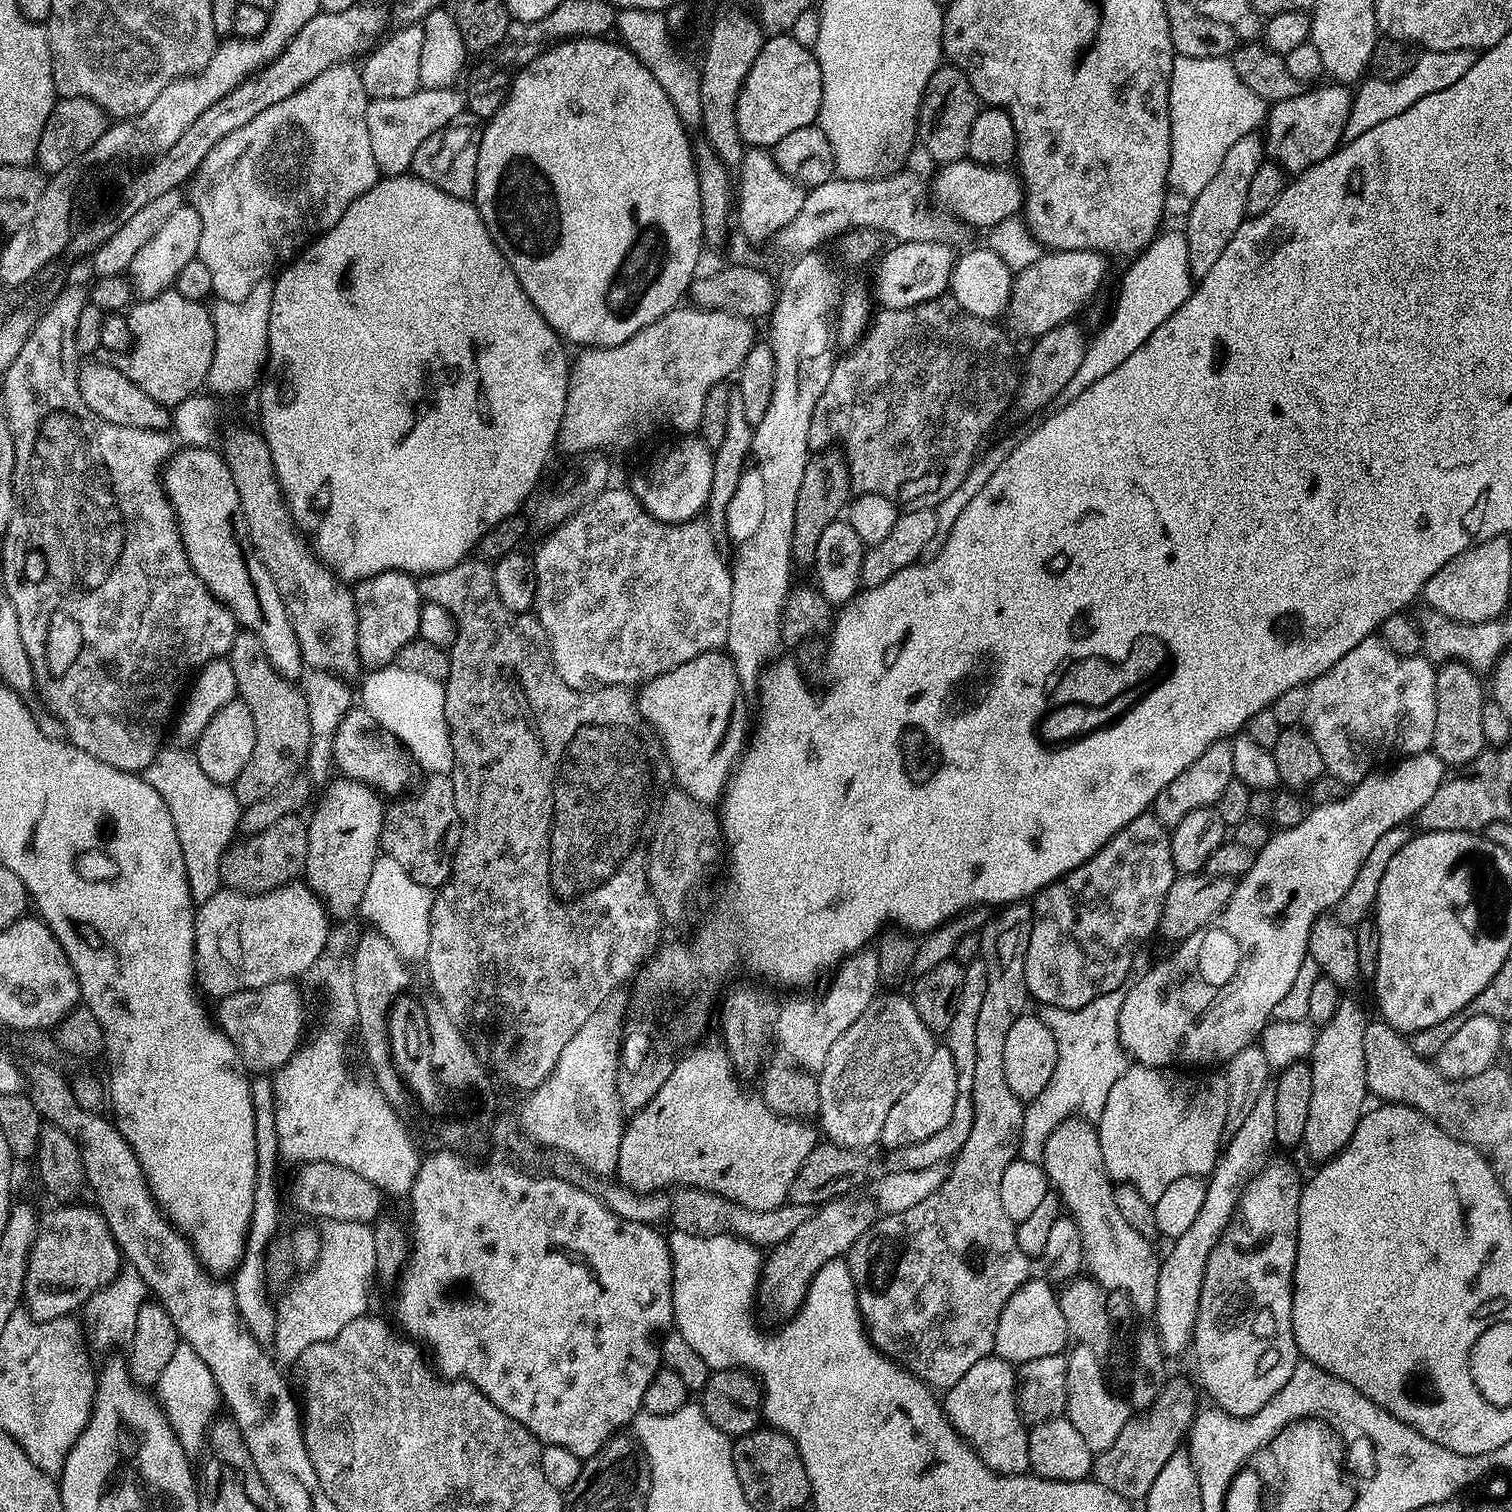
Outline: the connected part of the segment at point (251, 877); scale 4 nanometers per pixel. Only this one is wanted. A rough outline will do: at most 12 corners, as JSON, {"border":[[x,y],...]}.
{"border":[[299,815],[233,843],[223,887],[257,896],[303,873]]}

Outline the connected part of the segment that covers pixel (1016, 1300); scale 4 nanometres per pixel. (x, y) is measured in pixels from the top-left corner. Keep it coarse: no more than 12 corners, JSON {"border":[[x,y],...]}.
{"border":[[1028,1279],[998,1318],[994,1352],[1013,1366],[1070,1344],[1057,1289]]}

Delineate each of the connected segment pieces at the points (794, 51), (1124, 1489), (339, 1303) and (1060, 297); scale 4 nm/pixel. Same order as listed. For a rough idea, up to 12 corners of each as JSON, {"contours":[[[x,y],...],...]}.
{"contours":[[[768,36],[736,103],[745,145],[817,123],[822,70]],[[1171,1377],[1128,1420],[1091,1479],[1129,1502],[1148,1495],[1191,1431],[1193,1381]],[[335,1222],[274,1308],[281,1365],[369,1311],[371,1231]],[[1054,250],[1015,273],[1013,326],[1069,323],[1108,272],[1104,253]]]}

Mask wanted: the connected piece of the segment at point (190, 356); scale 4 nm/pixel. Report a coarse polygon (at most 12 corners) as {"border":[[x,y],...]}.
{"border":[[171,288],[127,318],[144,380],[164,407],[205,385],[214,356],[205,303]]}

